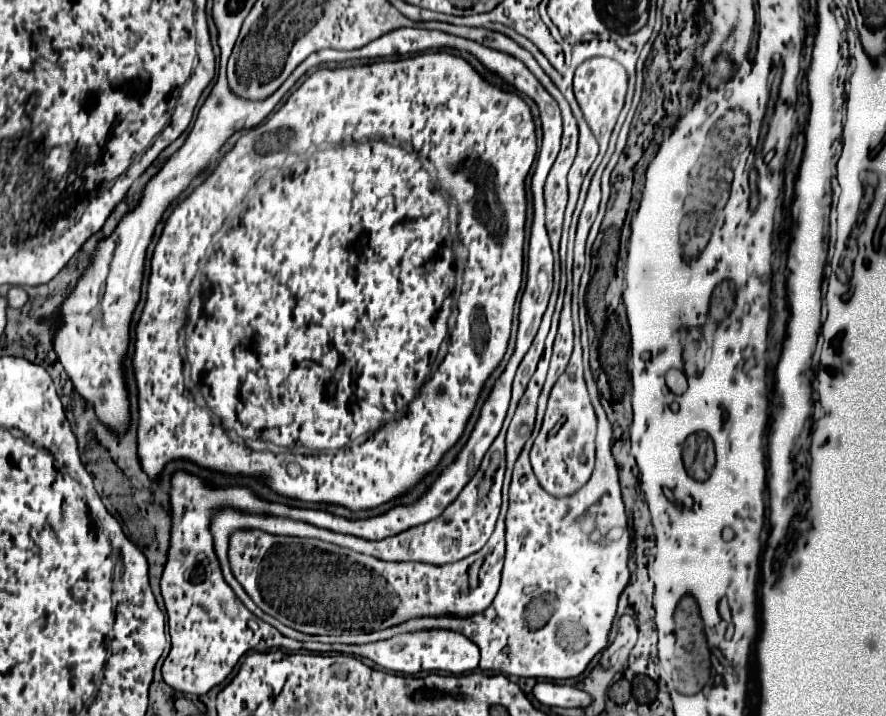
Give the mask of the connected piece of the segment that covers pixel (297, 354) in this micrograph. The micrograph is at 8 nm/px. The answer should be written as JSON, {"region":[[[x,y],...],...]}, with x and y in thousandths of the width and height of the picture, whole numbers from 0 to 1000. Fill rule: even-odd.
{"region":[[[475,74],[475,77],[468,77],[468,80],[459,80],[459,82],[448,82],[448,85],[426,85],[426,88],[419,88],[419,91],[405,91],[405,94],[380,94],[380,96],[369,96],[369,94],[365,94],[365,96],[358,96],[358,99],[356,99],[356,102],[351,102],[351,105],[349,105],[349,108],[347,108],[347,110],[344,110],[344,113],[342,113],[342,119],[337,119],[337,124],[335,124],[335,127],[331,127],[331,130],[328,130],[328,133],[326,133],[326,138],[324,138],[324,141],[322,141],[322,144],[319,144],[319,149],[317,149],[317,152],[315,152],[315,155],[310,155],[310,158],[308,158],[308,161],[306,161],[306,163],[304,163],[304,166],[301,166],[301,169],[297,169],[297,172],[295,172],[295,175],[290,175],[290,177],[288,177],[288,180],[283,180],[283,183],[279,183],[279,186],[277,186],[277,189],[272,189],[272,191],[270,191],[270,194],[267,194],[267,200],[265,200],[265,203],[263,203],[263,208],[261,208],[261,211],[256,211],[256,214],[254,214],[254,216],[252,216],[252,219],[249,219],[249,225],[247,225],[247,228],[245,228],[245,233],[243,233],[243,236],[240,236],[240,239],[238,239],[238,242],[236,242],[236,247],[234,247],[234,250],[231,250],[231,253],[229,253],[229,256],[225,256],[225,258],[222,258],[222,261],[220,261],[220,264],[218,264],[218,270],[216,270],[216,272],[213,272],[213,275],[209,275],[209,278],[207,278],[207,281],[204,281],[204,284],[200,284],[200,286],[198,286],[198,292],[195,292],[195,297],[193,297],[193,300],[191,300],[191,306],[188,306],[188,309],[186,309],[186,317],[184,317],[184,323],[182,323],[182,331],[179,331],[179,337],[177,337],[177,342],[175,342],[175,348],[173,348],[173,359],[170,359],[170,384],[168,384],[168,398],[166,398],[166,418],[164,418],[164,432],[161,432],[161,437],[159,437],[159,443],[157,443],[157,451],[155,451],[155,454],[152,454],[152,490],[150,490],[150,501],[148,501],[148,510],[150,510],[150,524],[152,524],[152,529],[155,529],[155,563],[157,563],[157,594],[155,594],[155,633],[157,633],[157,644],[159,644],[159,655],[161,655],[161,658],[164,658],[164,661],[166,661],[166,663],[168,663],[168,669],[170,669],[170,672],[177,672],[177,669],[179,669],[179,666],[182,666],[182,661],[184,661],[184,655],[186,655],[186,649],[188,649],[188,647],[191,647],[191,644],[216,644],[216,647],[220,647],[220,649],[225,649],[225,652],[227,652],[227,655],[236,655],[236,658],[243,658],[243,661],[252,661],[252,663],[274,663],[274,666],[290,666],[290,669],[295,669],[295,672],[297,672],[297,675],[299,675],[299,677],[301,677],[301,680],[304,680],[304,683],[306,683],[306,686],[310,686],[310,689],[313,689],[313,691],[317,691],[317,694],[324,694],[324,697],[337,697],[337,700],[347,700],[347,703],[371,703],[371,705],[385,705],[385,708],[392,708],[392,711],[394,711],[394,714],[398,714],[398,716],[401,716],[401,714],[414,714],[414,711],[426,711],[426,708],[430,708],[430,705],[435,705],[435,703],[439,703],[439,700],[444,700],[444,697],[450,697],[450,694],[455,694],[455,691],[459,691],[459,689],[462,689],[462,686],[466,686],[466,680],[471,680],[471,677],[473,677],[473,675],[475,675],[475,672],[477,672],[477,669],[480,669],[480,666],[482,666],[482,663],[484,663],[484,661],[489,661],[489,658],[491,658],[491,655],[493,655],[493,649],[495,649],[495,644],[498,644],[498,641],[500,641],[500,635],[502,635],[502,633],[505,633],[505,630],[507,630],[507,627],[509,627],[509,624],[514,624],[514,619],[516,619],[516,616],[518,616],[518,613],[520,613],[520,608],[523,608],[523,602],[525,602],[525,596],[527,596],[527,588],[529,588],[529,582],[532,582],[532,577],[534,577],[534,571],[536,571],[536,566],[538,566],[538,557],[541,557],[541,549],[543,549],[543,543],[545,543],[545,538],[547,538],[547,532],[550,532],[550,529],[552,529],[552,524],[554,524],[554,521],[556,521],[556,518],[559,518],[559,515],[561,515],[561,513],[563,513],[563,507],[565,507],[565,501],[568,501],[568,499],[570,499],[570,490],[572,490],[572,479],[574,479],[574,468],[577,468],[577,451],[579,451],[579,429],[581,429],[581,418],[584,418],[584,409],[586,409],[586,404],[588,404],[588,390],[590,390],[590,339],[593,339],[593,306],[595,306],[595,270],[593,270],[593,247],[595,247],[595,242],[597,242],[597,236],[599,236],[599,230],[602,230],[602,225],[604,225],[604,216],[606,216],[606,191],[604,191],[604,172],[602,172],[602,161],[599,161],[599,152],[597,152],[597,147],[595,147],[595,144],[593,144],[593,141],[590,141],[590,135],[586,135],[586,133],[584,133],[584,130],[574,130],[574,127],[568,127],[568,124],[563,124],[563,122],[559,122],[559,119],[554,119],[554,116],[552,116],[552,113],[547,113],[547,110],[545,110],[545,108],[543,108],[543,105],[541,105],[541,102],[538,102],[538,99],[536,99],[536,96],[534,96],[534,91],[532,91],[532,88],[527,88],[527,85],[525,85],[525,82],[523,82],[523,80],[516,80],[516,77],[509,77],[509,74]],[[482,222],[484,222],[484,225],[489,225],[489,228],[491,228],[491,233],[493,233],[493,242],[495,242],[495,256],[500,256],[500,261],[502,261],[502,258],[505,258],[505,261],[502,261],[502,264],[505,264],[505,270],[507,270],[507,272],[509,272],[509,275],[511,275],[511,278],[516,278],[516,281],[517,281],[517,316],[516,316],[516,334],[517,334],[517,337],[518,337],[518,338],[519,338],[519,339],[521,339],[521,341],[524,341],[524,344],[527,344],[527,348],[529,348],[529,365],[527,365],[527,367],[526,367],[526,372],[525,372],[525,378],[524,378],[524,385],[523,385],[523,397],[521,397],[521,401],[520,401],[520,409],[519,409],[519,412],[518,412],[518,418],[517,418],[517,419],[516,419],[516,425],[517,425],[517,433],[518,433],[518,443],[516,443],[516,454],[514,454],[514,457],[512,457],[512,458],[510,458],[510,459],[505,459],[505,448],[507,448],[507,440],[509,440],[509,409],[511,409],[511,398],[514,398],[514,373],[511,373],[511,367],[514,367],[514,353],[511,353],[511,348],[509,348],[509,342],[505,342],[505,339],[507,339],[507,334],[505,334],[505,325],[507,325],[507,317],[505,317],[505,295],[507,295],[507,284],[505,284],[505,278],[502,278],[502,275],[500,275],[500,272],[498,272],[498,267],[495,267],[495,261],[493,261],[493,253],[491,253],[491,256],[489,256],[489,253],[486,253],[486,247],[484,247],[484,242],[482,242],[482,237],[481,237],[481,235],[480,235],[480,233],[479,233],[479,228],[477,228],[477,226],[476,226],[476,225],[477,225],[477,223],[482,223]],[[237,341],[238,341],[238,356],[234,356],[234,359],[231,359],[231,362],[229,362],[229,367],[227,367],[227,381],[229,381],[229,384],[231,384],[231,390],[234,390],[234,398],[236,398],[236,401],[234,401],[234,412],[231,412],[231,418],[229,418],[229,406],[220,406],[220,412],[218,412],[218,415],[216,415],[216,426],[213,426],[213,434],[211,434],[211,423],[213,423],[213,409],[211,409],[211,406],[213,406],[213,395],[216,395],[216,390],[218,390],[218,387],[220,387],[220,381],[222,381],[222,377],[223,377],[223,376],[225,376],[225,362],[227,362],[227,359],[229,359],[229,356],[231,356],[231,351],[234,351],[234,348],[236,348],[236,345],[234,345],[234,344],[237,344]],[[207,443],[211,443],[211,446],[209,446],[209,490],[210,490],[210,500],[211,500],[211,504],[213,504],[213,507],[216,507],[216,539],[214,539],[214,542],[213,542],[213,543],[212,543],[212,545],[214,545],[214,549],[216,549],[216,550],[218,550],[218,552],[219,552],[219,547],[220,547],[220,549],[221,549],[221,550],[222,550],[222,549],[223,549],[223,547],[226,547],[226,541],[227,541],[227,552],[229,552],[229,557],[231,557],[231,563],[234,563],[234,567],[233,567],[233,568],[230,568],[230,570],[235,570],[235,571],[236,571],[236,574],[237,574],[237,575],[236,575],[236,577],[237,577],[237,580],[238,580],[238,582],[236,582],[236,577],[234,577],[234,571],[227,571],[227,568],[222,568],[222,566],[220,566],[220,560],[218,560],[218,554],[216,554],[216,552],[213,552],[213,546],[211,546],[211,543],[209,543],[209,541],[207,541],[207,517],[208,517],[208,510],[209,510],[209,506],[210,506],[210,501],[209,501],[209,503],[208,503],[208,500],[207,500],[207,501],[204,501],[204,494],[203,494],[203,482],[200,482],[200,471],[202,471],[202,459],[204,459],[204,457],[207,457]],[[505,465],[506,465],[506,472],[505,472],[505,476],[506,476],[506,493],[505,493],[505,499],[502,499],[502,501],[500,501],[500,507],[498,507],[498,510],[495,510],[495,515],[493,515],[493,518],[490,518],[490,520],[489,520],[489,522],[488,522],[488,525],[486,525],[486,527],[485,527],[485,529],[484,529],[484,531],[483,531],[483,532],[482,532],[482,527],[484,527],[484,524],[486,524],[486,507],[489,507],[489,504],[491,504],[491,499],[493,499],[493,493],[495,493],[495,485],[498,485],[498,479],[500,479],[500,476],[502,476],[502,471],[505,471]],[[459,566],[462,566],[462,574],[459,574],[459,582],[455,582],[455,585],[450,585],[450,588],[446,588],[446,577],[448,577],[448,574],[450,574],[450,571],[457,571],[457,568],[459,568]],[[247,592],[249,592],[249,594],[252,594],[252,596],[254,596],[254,599],[263,599],[263,602],[265,602],[265,605],[267,605],[267,608],[270,608],[270,610],[272,610],[272,613],[274,613],[274,616],[279,616],[279,613],[288,613],[288,616],[306,616],[306,619],[310,619],[310,622],[315,622],[315,624],[326,624],[326,627],[331,627],[331,624],[337,624],[337,622],[342,622],[342,624],[347,624],[347,627],[349,627],[349,635],[331,635],[331,633],[315,633],[315,635],[308,635],[308,633],[299,633],[299,630],[297,630],[297,633],[288,633],[288,630],[283,630],[283,627],[281,627],[281,624],[279,624],[279,622],[278,622],[278,620],[277,620],[277,619],[275,619],[275,617],[265,617],[265,616],[261,616],[261,613],[258,613],[258,610],[256,610],[256,608],[254,608],[254,605],[256,605],[256,602],[254,602],[254,599],[252,599],[252,596],[249,596],[249,594],[247,594]],[[407,608],[414,608],[414,610],[416,610],[416,608],[421,608],[421,610],[416,610],[416,613],[414,613],[414,616],[412,616],[412,619],[407,619],[407,622],[401,622],[401,624],[396,624],[396,619],[398,619],[398,613],[403,613],[403,610],[407,610]],[[326,647],[337,647],[337,649],[340,649],[340,655],[342,655],[342,658],[340,658],[340,663],[337,663],[337,666],[328,666],[328,663],[326,663],[326,661],[324,661],[324,649],[326,649]]]}

